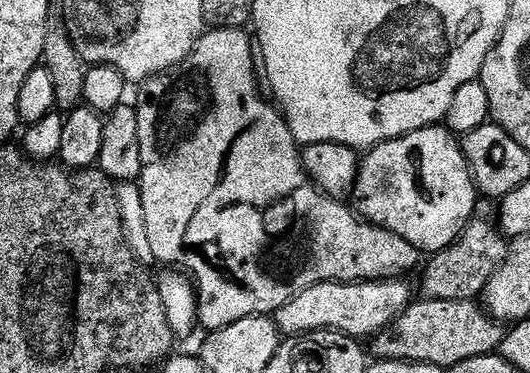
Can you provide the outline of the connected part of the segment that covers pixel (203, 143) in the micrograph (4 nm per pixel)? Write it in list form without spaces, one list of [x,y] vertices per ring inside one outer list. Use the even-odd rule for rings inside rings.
[[[237,27],[210,29],[202,36],[198,48],[194,50],[194,53],[208,53],[202,63],[204,63],[204,67],[208,67],[208,75],[212,79],[214,93],[216,93],[216,111],[212,113],[212,117],[208,113],[204,117],[204,113],[202,113],[200,119],[208,119],[208,123],[200,129],[200,133],[196,135],[194,141],[190,141],[184,147],[172,147],[172,143],[170,143],[168,149],[154,153],[152,141],[154,141],[154,111],[156,109],[146,109],[141,102],[136,107],[139,121],[139,141],[142,146],[140,213],[144,217],[146,226],[144,238],[146,238],[147,245],[150,246],[151,253],[154,254],[155,261],[163,263],[166,266],[163,268],[166,269],[177,269],[184,263],[190,265],[190,261],[196,261],[196,257],[198,257],[196,251],[202,251],[202,255],[204,253],[210,255],[210,267],[186,267],[181,272],[192,280],[192,286],[198,296],[198,323],[206,326],[207,332],[219,331],[221,327],[227,327],[241,319],[252,319],[255,315],[273,316],[285,303],[292,301],[292,297],[304,293],[304,289],[317,283],[394,281],[399,277],[406,277],[406,274],[417,265],[418,259],[420,259],[419,251],[408,241],[404,241],[404,237],[400,237],[395,231],[385,231],[383,227],[376,227],[373,223],[363,221],[345,202],[330,198],[310,180],[302,164],[300,145],[294,139],[294,134],[290,132],[290,126],[286,123],[281,110],[265,94],[256,95],[256,93],[264,93],[264,91],[260,86],[259,72],[258,75],[254,72],[256,47],[251,36],[249,34],[246,36],[246,33],[245,30]]]

